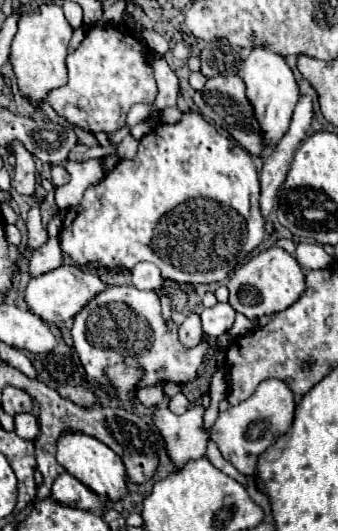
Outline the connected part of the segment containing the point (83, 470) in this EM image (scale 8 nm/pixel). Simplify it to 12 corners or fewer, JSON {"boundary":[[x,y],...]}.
{"boundary":[[62,432],[58,462],[110,500],[126,494],[122,458],[82,432]]}

